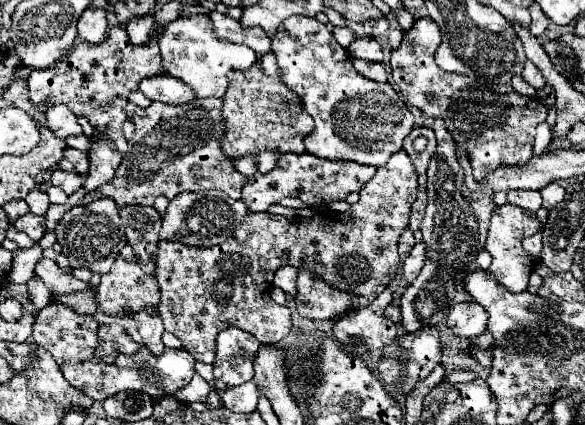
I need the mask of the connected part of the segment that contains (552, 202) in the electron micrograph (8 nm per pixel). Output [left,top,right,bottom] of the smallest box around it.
[539,183,565,209]

